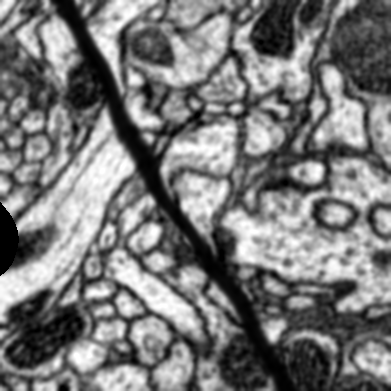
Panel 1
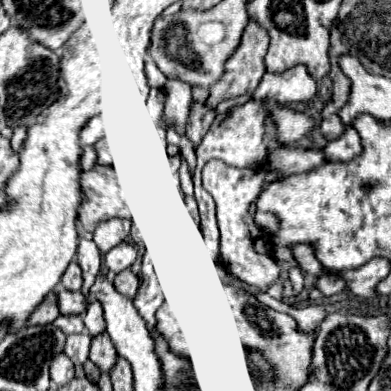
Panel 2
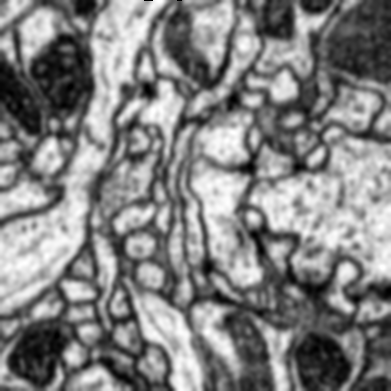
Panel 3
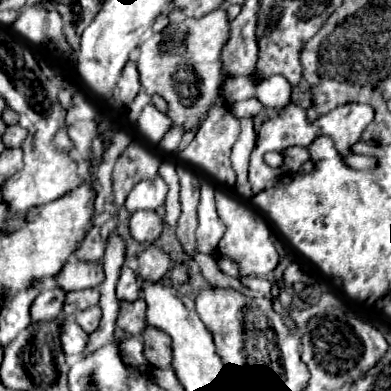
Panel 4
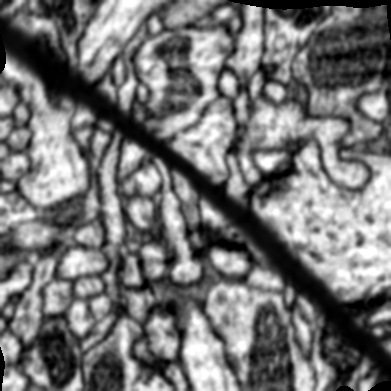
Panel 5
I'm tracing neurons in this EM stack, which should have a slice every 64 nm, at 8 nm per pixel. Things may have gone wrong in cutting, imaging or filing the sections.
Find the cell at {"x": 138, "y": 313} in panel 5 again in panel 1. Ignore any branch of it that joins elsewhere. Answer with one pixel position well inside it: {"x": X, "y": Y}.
{"x": 151, "y": 333}

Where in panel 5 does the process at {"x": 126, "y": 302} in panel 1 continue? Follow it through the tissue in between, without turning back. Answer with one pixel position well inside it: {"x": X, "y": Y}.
{"x": 132, "y": 272}

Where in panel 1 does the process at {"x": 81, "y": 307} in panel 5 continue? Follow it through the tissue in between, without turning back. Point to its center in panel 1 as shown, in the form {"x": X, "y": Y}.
{"x": 88, "y": 358}

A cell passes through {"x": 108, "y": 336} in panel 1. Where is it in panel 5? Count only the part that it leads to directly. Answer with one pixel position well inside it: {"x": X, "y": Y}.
{"x": 100, "y": 307}

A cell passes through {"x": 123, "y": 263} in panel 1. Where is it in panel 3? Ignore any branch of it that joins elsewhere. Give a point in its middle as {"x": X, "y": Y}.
{"x": 190, "y": 378}

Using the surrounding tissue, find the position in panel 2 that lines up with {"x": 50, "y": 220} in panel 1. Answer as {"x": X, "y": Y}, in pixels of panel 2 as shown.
{"x": 17, "y": 227}

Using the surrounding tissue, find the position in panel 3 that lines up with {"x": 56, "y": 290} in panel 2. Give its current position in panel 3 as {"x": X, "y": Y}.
{"x": 67, "y": 282}

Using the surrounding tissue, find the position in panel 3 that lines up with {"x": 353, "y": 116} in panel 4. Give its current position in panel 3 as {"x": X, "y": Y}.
{"x": 361, "y": 105}

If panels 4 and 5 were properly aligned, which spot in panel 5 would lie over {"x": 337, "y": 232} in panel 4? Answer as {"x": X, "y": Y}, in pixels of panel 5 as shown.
{"x": 329, "y": 246}

